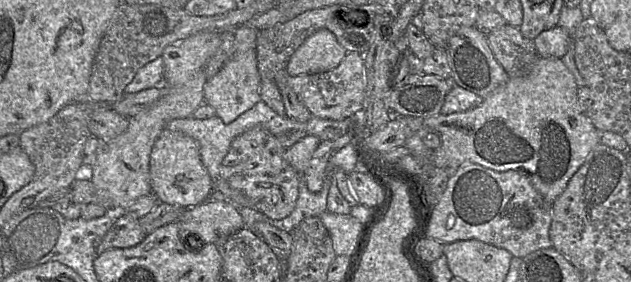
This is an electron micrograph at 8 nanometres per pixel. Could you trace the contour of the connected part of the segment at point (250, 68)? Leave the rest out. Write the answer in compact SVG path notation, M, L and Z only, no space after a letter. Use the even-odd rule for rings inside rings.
M243 24L233 30L235 52L222 69L204 85L204 102L215 109L216 116L230 123L258 103L262 79L257 66L256 38L258 30Z

